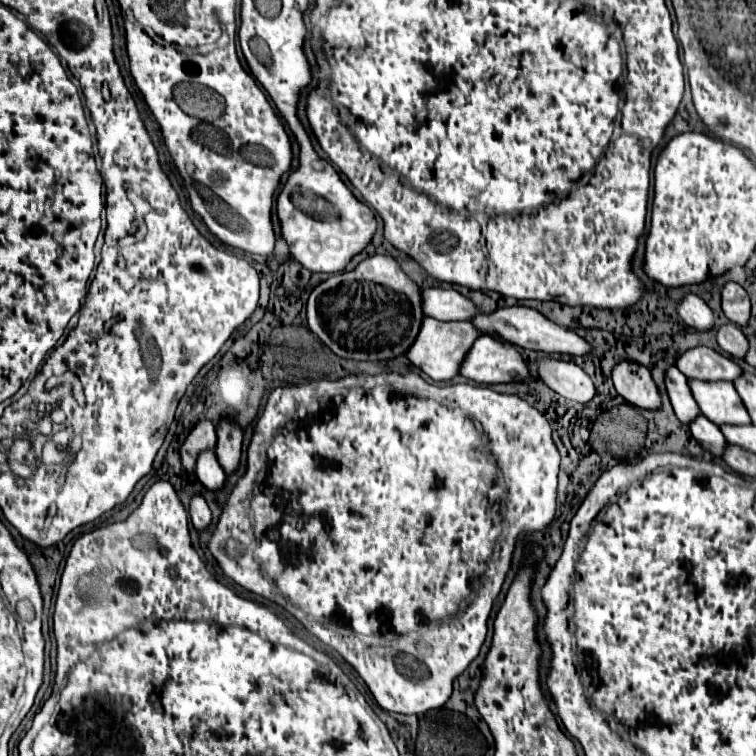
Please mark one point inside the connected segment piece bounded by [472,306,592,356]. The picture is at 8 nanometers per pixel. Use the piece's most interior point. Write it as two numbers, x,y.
521,326

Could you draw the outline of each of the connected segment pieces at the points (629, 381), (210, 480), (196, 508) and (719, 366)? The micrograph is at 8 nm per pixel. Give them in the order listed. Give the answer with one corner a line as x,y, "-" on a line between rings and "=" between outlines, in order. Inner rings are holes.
624,360
614,368
612,380
614,380
616,392
628,404
634,404
634,406
638,406
642,410
650,410
650,412
662,408
660,392
646,366
=
206,450
206,452
202,452
202,458
198,458
196,478
204,484
206,490
218,492
218,490
224,488
226,476
222,472
222,466
218,464
218,458
216,458
214,450
=
194,496
190,502
190,518
198,532
204,532
212,524
212,512
202,496
=
698,346
684,352
678,358
676,366
684,376
706,382
718,382
718,380
734,382
742,374
742,368
732,358
726,358
706,346

